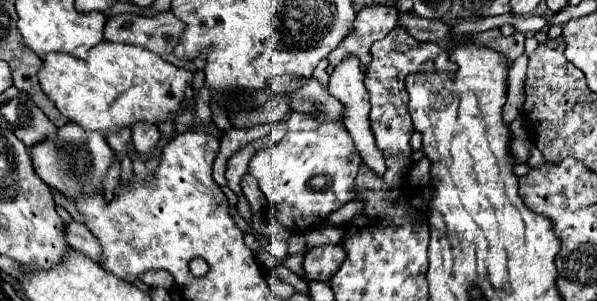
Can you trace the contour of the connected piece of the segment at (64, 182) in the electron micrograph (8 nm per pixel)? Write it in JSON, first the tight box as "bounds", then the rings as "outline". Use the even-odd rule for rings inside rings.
{"bounds":[31,122,117,200],"outline":[[[67,122],[65,126],[57,128],[55,136],[41,142],[43,144],[33,144],[31,158],[37,176],[47,186],[67,196],[69,200],[75,200],[77,196],[81,196],[81,192],[85,192],[85,196],[93,192],[103,192],[103,178],[117,156],[99,132],[87,132],[81,126]]]}

